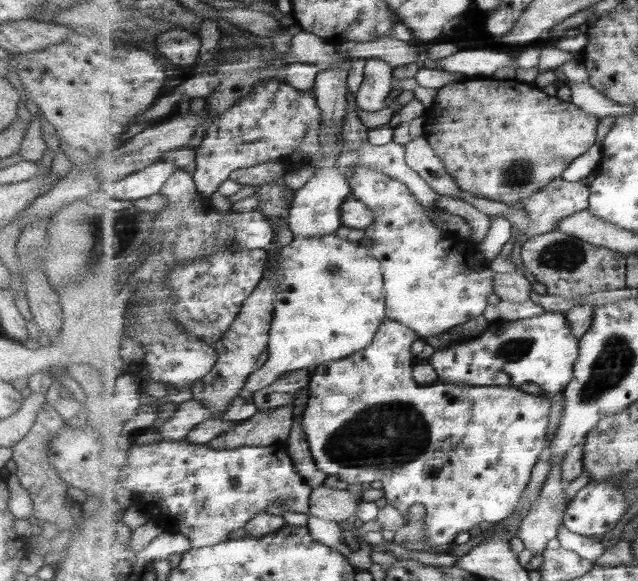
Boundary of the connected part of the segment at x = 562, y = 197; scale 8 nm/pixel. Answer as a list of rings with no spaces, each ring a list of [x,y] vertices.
[[[563,177],[552,181],[531,196],[525,207],[531,216],[531,226],[524,240],[557,230],[563,218],[571,217],[589,207],[591,187],[582,182],[568,182]]]

